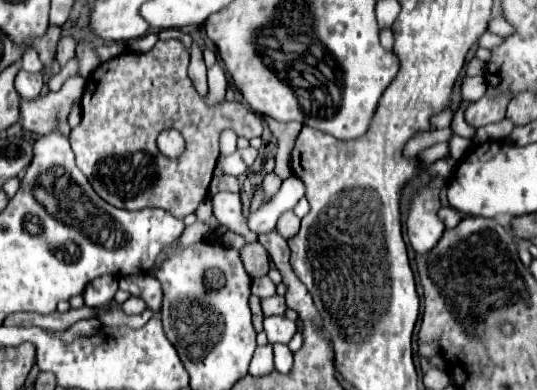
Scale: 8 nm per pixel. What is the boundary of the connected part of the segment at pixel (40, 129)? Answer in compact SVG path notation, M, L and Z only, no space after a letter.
M69 78L59 92L49 92L35 100L21 100L21 124L27 132L47 136L47 132L63 132L69 136L71 128L67 122L71 104L83 94L85 80Z

